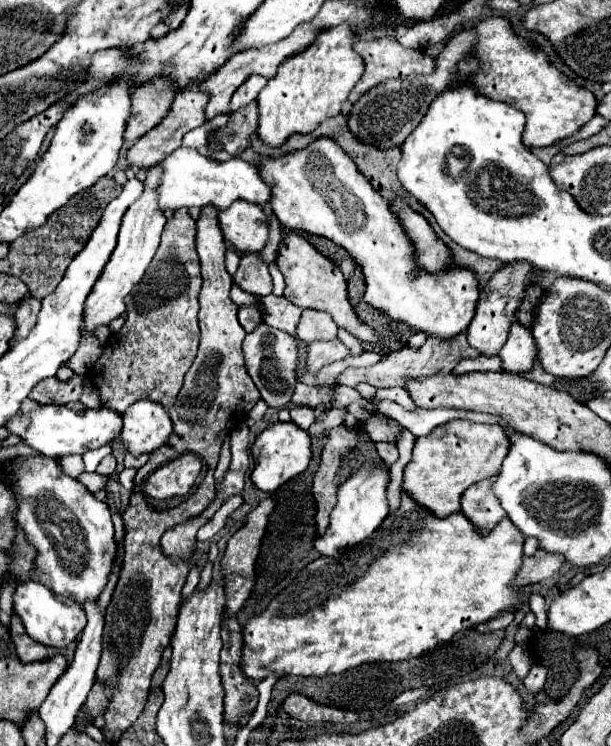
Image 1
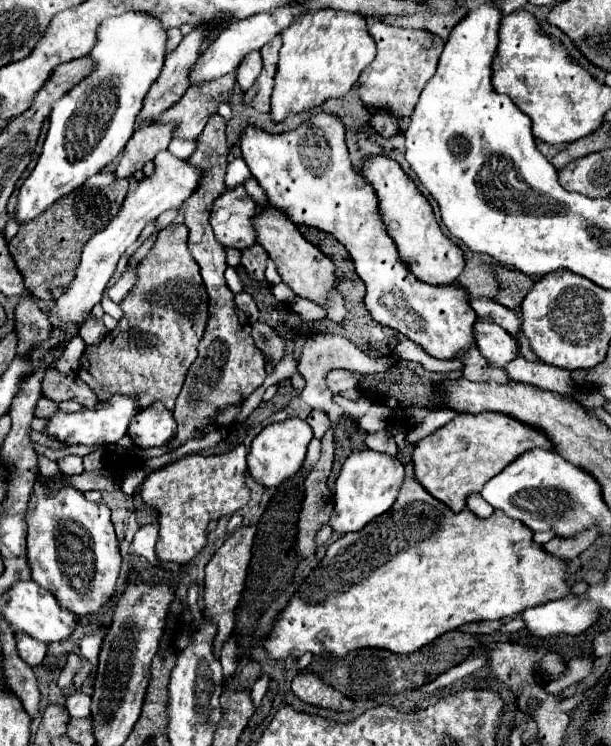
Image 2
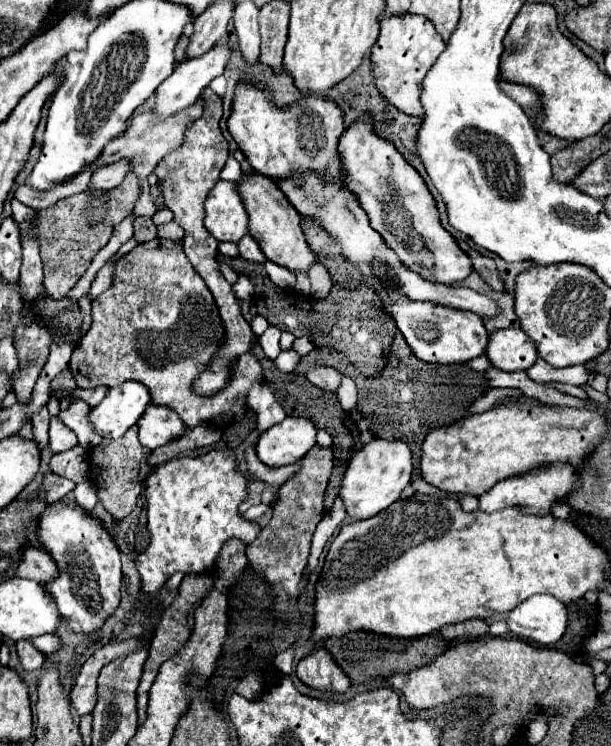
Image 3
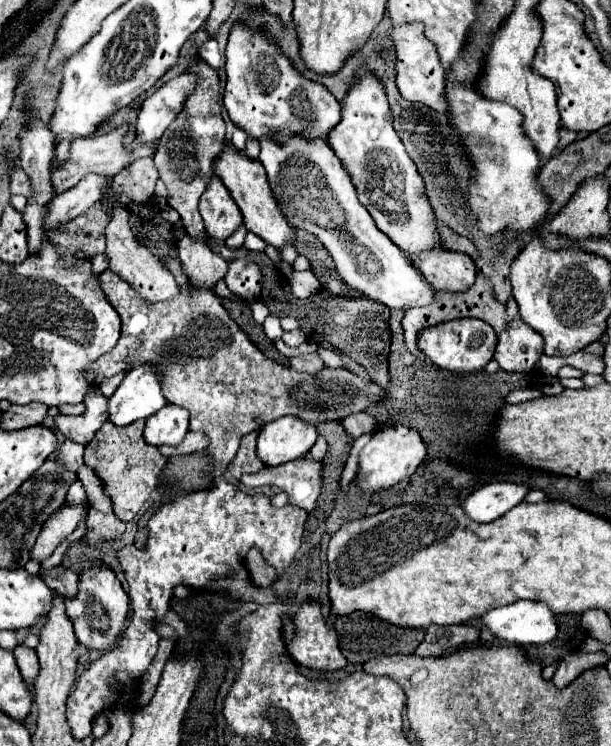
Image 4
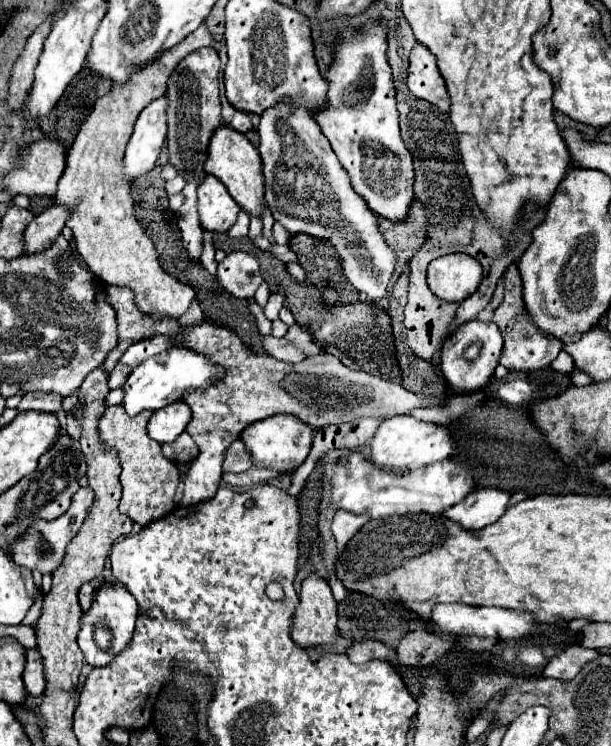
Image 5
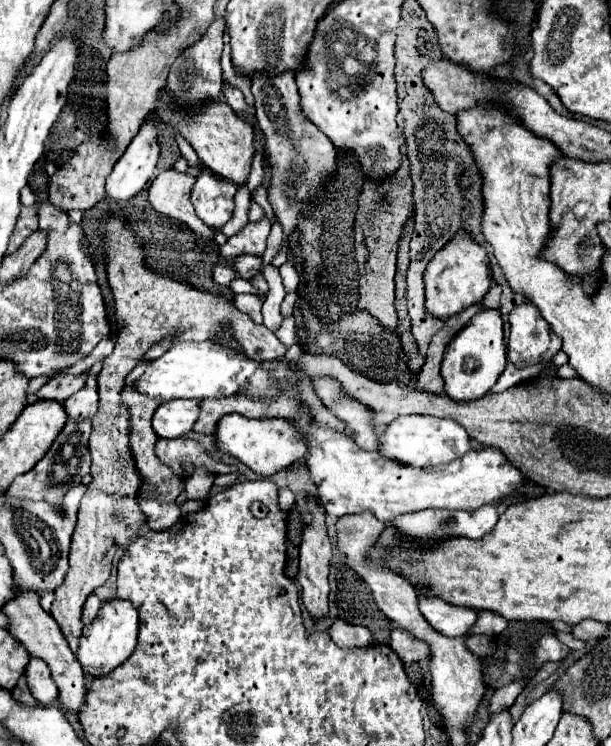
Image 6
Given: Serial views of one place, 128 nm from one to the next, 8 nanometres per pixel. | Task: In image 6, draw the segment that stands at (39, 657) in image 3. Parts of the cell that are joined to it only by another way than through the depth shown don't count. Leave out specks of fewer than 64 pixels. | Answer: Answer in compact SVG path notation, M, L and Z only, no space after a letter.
M34 656L30 658L30 664L26 666L26 680L28 680L28 688L30 688L32 696L42 706L56 700L58 688L54 684L54 680L50 678L50 668L48 668L48 664L44 664L44 660L34 658Z

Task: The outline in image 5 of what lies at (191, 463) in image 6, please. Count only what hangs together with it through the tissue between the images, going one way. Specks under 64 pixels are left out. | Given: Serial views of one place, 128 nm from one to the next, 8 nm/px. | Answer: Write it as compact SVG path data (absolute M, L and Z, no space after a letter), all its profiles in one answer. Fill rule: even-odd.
M186 432L172 443L162 444L161 450L166 458L174 460L176 464L192 462L198 456L198 448L196 448L194 440L190 438L190 434L186 434ZM236 440L228 452L226 452L226 470L224 472L244 472L252 466L250 462L250 452L246 450L244 442Z

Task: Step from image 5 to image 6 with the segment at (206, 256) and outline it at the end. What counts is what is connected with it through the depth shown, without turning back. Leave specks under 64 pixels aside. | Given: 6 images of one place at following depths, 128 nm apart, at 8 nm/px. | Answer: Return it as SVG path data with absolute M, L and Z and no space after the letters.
M164 170L152 182L148 190L150 194L148 198L158 212L184 222L196 236L206 238L210 236L210 228L194 214L194 206L190 200L194 182L196 182L194 176L188 176L176 170Z

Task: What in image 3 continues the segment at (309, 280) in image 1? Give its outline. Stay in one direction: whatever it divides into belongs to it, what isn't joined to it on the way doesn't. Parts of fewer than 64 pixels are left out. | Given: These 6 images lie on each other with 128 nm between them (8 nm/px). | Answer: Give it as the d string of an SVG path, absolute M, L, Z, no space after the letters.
M260 174L242 176L242 180L238 184L240 184L238 192L240 192L242 202L246 206L246 212L250 216L248 230L252 234L252 238L260 244L264 256L270 262L292 270L294 274L298 274L298 272L306 274L310 270L310 266L318 262L318 256L308 246L308 242L306 242L306 238L302 234L302 228L300 228L300 214L286 200L284 192L272 180L266 180Z

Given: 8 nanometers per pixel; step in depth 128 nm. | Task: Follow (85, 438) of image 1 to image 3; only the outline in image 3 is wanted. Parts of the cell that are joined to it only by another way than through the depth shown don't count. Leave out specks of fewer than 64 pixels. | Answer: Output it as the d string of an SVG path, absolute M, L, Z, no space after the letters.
M124 382L108 390L106 398L90 408L90 424L100 436L120 438L132 428L150 404L150 392L140 382Z

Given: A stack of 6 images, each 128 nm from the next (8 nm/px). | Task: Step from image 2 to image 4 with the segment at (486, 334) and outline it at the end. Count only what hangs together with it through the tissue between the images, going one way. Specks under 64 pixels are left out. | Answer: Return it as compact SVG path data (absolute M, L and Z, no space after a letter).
M512 320L498 334L498 344L494 352L494 360L506 372L526 372L534 368L538 358L542 356L544 340L522 320Z

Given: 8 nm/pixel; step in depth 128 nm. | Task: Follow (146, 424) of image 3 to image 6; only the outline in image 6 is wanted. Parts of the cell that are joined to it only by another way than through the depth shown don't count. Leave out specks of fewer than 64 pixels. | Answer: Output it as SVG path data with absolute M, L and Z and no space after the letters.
M170 400L158 406L152 418L152 428L158 438L182 438L192 432L192 424L200 414L198 400Z

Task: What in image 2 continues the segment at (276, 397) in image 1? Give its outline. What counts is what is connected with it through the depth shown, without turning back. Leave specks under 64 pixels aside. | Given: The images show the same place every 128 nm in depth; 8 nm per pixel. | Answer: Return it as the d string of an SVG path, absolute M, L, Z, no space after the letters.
M254 322L252 324L252 338L254 338L256 348L260 348L266 364L274 362L274 366L276 366L282 360L280 356L286 350L286 340L274 328L270 328L264 322Z

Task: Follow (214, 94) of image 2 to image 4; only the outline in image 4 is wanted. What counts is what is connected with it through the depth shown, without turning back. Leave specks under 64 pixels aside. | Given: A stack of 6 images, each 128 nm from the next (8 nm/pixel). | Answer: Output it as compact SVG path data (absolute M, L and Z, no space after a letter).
M124 124L108 134L100 134L100 136L92 136L92 138L82 138L82 140L74 140L72 142L72 148L70 148L70 160L66 160L64 164L60 166L50 166L50 172L52 172L52 188L56 194L64 192L64 190L70 190L72 186L76 186L84 176L88 174L118 174L122 168L126 168L128 164L132 164L134 160L138 158L144 158L144 156L152 156L156 152L156 148L144 148L144 144L140 144L140 140L132 140L130 144L130 150L126 150L124 146L124 136L126 132L130 130L130 124Z

